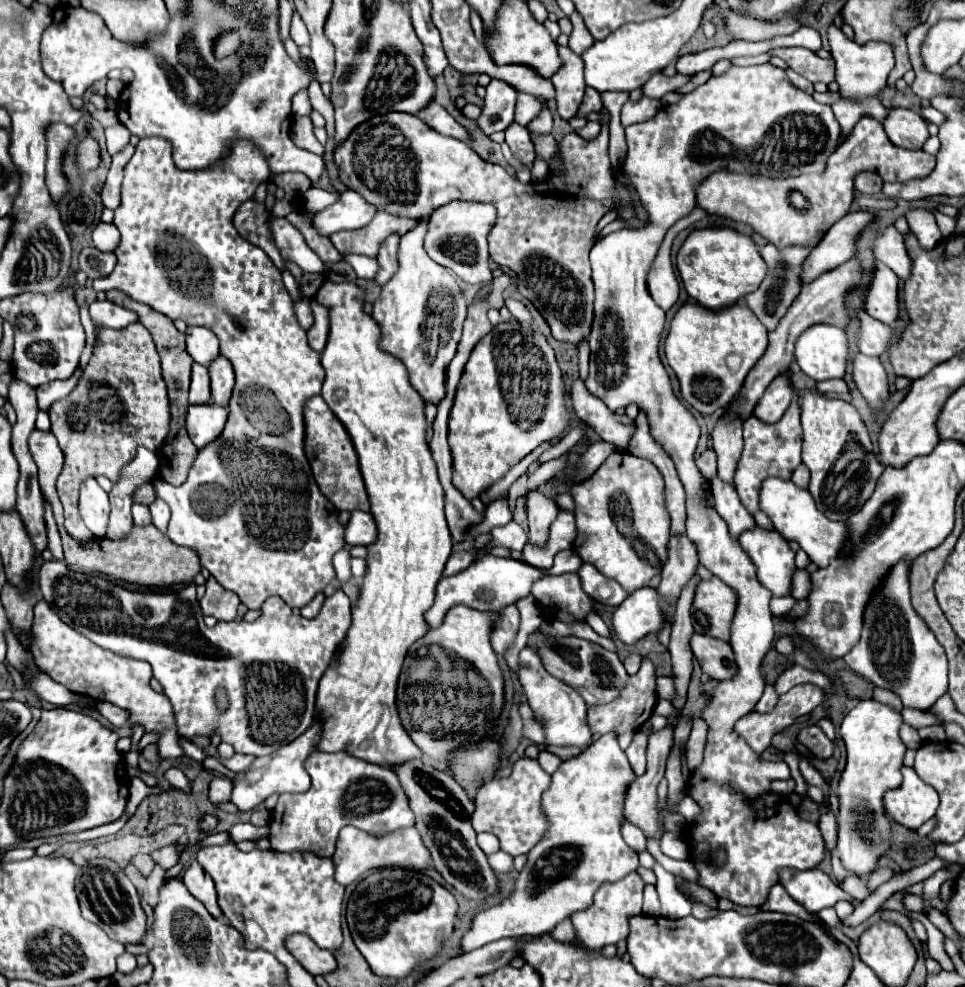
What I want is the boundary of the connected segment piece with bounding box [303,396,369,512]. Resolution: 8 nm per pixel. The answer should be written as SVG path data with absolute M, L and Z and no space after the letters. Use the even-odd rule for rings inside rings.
M321 396L309 398L305 402L303 418L305 418L305 454L319 490L335 504L337 510L369 512L369 498L359 470L357 452L353 448L349 434L345 434L343 424L335 418L335 414L329 410L329 406Z

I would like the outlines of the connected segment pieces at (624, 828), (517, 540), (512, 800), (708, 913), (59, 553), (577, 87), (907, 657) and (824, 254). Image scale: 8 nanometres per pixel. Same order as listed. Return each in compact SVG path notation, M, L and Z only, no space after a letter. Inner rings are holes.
M623 820L623 822L621 822L621 832L623 832L625 842L627 842L635 852L645 850L645 834L643 834L637 826L631 826L627 820Z
M511 520L511 522L505 524L505 526L493 528L491 534L493 534L493 540L491 541L493 545L507 546L507 548L511 548L511 550L523 552L525 544L527 544L527 534L523 532L523 528L521 528L515 520Z
M517 760L513 764L513 774L509 778L493 780L479 790L473 812L473 828L477 832L495 834L501 842L501 850L511 856L527 854L547 830L547 820L541 814L541 796L547 790L549 782L551 776L539 766L537 760Z
M691 900L691 906L693 906L693 916L699 918L699 920L703 920L703 918L713 918L713 916L717 914L717 910L713 912L709 906L705 906L705 904L701 904L701 902L693 902L693 900Z
M45 500L45 526L47 526L48 544L47 548L53 552L53 556L57 560L63 560L63 550L61 550L61 538L59 538L59 532L57 532L57 526L55 526L55 520L53 520L53 512L51 512L51 504Z
M559 46L559 56L563 58L561 70L553 78L553 86L557 90L557 110L563 120L569 120L577 114L585 94L583 80L583 62L571 48Z
M899 562L887 576L867 610L861 640L845 656L845 662L879 688L893 690L905 708L929 710L947 692L947 656L927 624L917 616L909 600L909 572Z
M853 212L835 222L819 246L811 252L803 266L803 280L811 282L819 274L837 268L855 254L855 240L863 228L873 224L873 216L867 212Z

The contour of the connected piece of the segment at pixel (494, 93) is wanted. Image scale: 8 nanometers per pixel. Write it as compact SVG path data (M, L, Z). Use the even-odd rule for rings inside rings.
M491 80L487 86L487 94L483 98L481 116L477 118L477 124L483 134L493 134L499 130L505 130L513 122L515 114L515 98L517 90L513 90L509 84L501 80Z

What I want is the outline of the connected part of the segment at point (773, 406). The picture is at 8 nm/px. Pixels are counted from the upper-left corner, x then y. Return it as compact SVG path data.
M777 376L769 384L769 388L763 392L759 402L755 404L753 416L759 418L761 422L773 424L773 422L777 422L785 414L789 402L791 402L791 386L789 386L787 378Z

